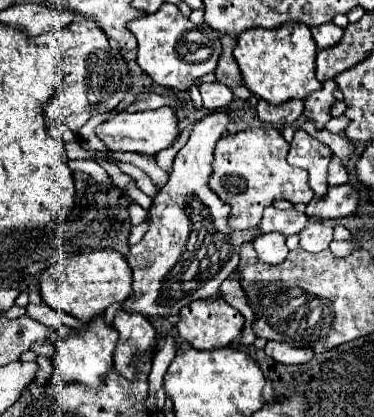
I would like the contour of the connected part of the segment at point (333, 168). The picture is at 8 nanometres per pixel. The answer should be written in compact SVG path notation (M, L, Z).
M332 160L330 168L328 168L328 184L338 186L338 184L344 184L344 182L348 182L346 168L338 160Z

